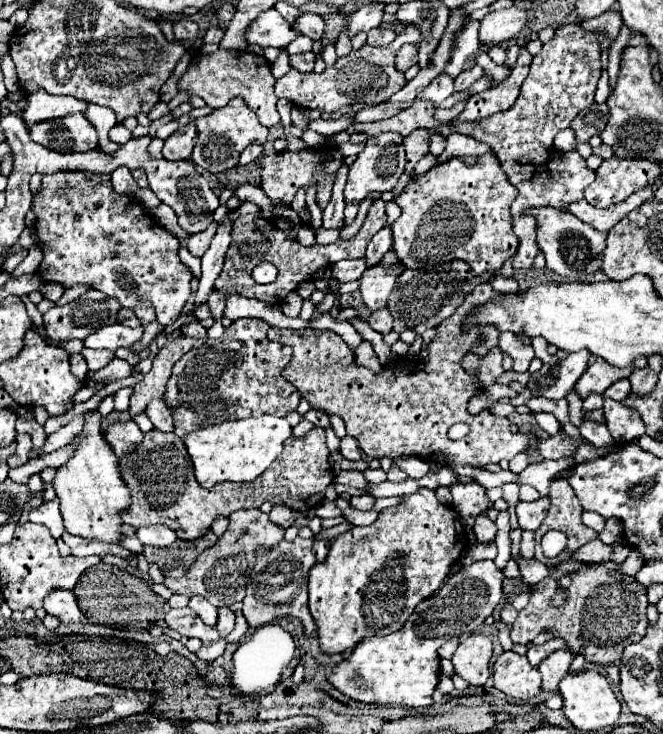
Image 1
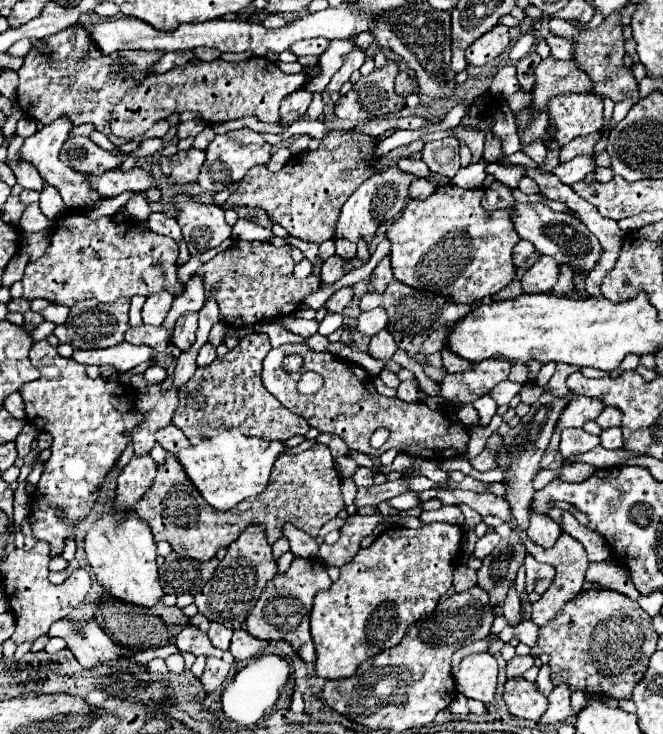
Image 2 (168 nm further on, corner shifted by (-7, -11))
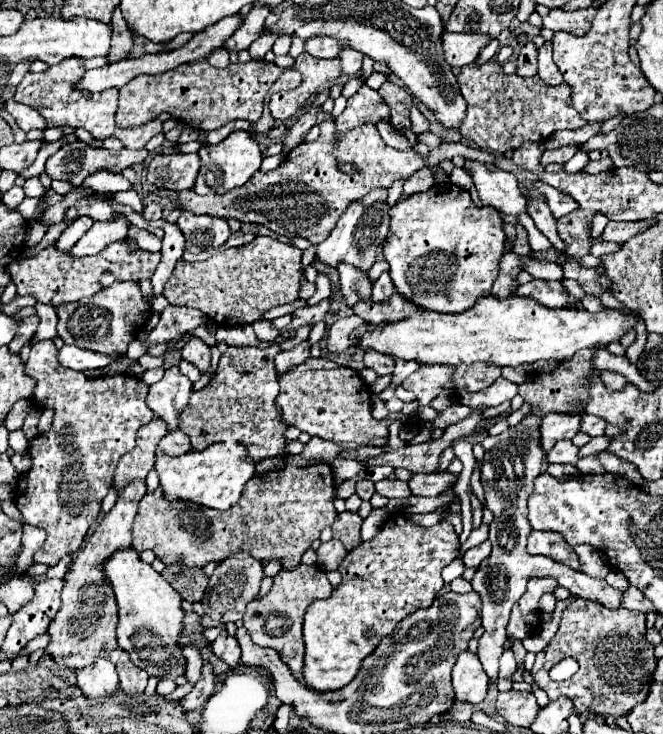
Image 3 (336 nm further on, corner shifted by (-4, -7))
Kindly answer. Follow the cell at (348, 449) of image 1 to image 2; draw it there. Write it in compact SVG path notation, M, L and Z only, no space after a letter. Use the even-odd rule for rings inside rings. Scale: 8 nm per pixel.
M360 466L356 472L354 472L354 476L352 476L352 480L354 480L354 484L360 488L360 486L372 486L372 470L370 468L364 468L364 466Z

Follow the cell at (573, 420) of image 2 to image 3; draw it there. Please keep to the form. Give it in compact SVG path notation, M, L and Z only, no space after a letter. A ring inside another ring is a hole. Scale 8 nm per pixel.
M561 414L543 416L539 426L543 452L551 450L551 442L559 442L563 438L571 440L579 432L579 426L581 426L581 416L561 416Z

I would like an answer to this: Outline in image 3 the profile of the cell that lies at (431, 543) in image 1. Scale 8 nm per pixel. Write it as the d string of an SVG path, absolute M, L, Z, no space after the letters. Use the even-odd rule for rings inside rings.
M395 514L391 516L379 534L369 540L361 542L353 548L339 566L343 582L337 590L333 590L329 600L317 600L309 606L305 614L303 634L305 634L305 666L303 678L305 686L315 692L331 692L347 686L359 672L361 660L369 656L383 636L389 636L397 622L405 616L413 614L419 608L429 608L443 588L441 570L459 554L459 540L449 522L441 522L433 528L423 528L415 524L411 518Z

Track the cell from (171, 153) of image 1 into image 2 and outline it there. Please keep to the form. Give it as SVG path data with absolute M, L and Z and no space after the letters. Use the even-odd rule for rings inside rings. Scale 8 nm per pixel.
M190 148L190 150L180 150L170 158L160 158L160 168L162 172L176 184L186 184L194 182L198 178L200 166L204 162L204 150Z

